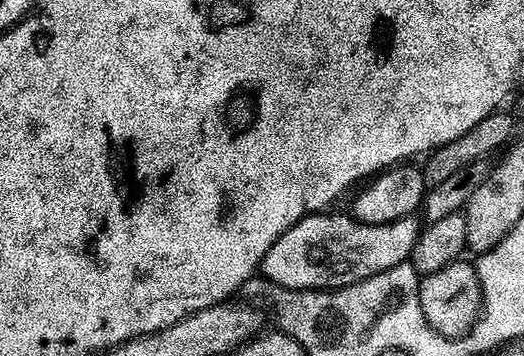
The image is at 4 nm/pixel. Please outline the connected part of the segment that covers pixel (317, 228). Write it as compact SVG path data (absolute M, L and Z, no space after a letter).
M307 215L295 227L291 227L275 243L275 247L265 256L260 272L263 277L279 287L290 290L324 290L326 286L340 287L353 285L358 281L367 281L376 273L386 273L406 264L412 258L413 251L421 237L422 226L417 226L416 220L403 220L387 226L363 226L353 219L344 221L337 217L332 221L329 215Z

